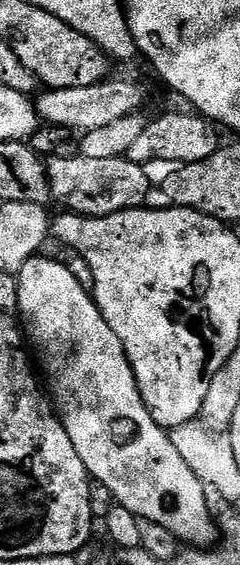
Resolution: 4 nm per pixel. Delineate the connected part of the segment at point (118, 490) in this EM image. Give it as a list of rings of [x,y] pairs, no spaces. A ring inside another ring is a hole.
[[[40,254],[33,256],[24,263],[18,274],[16,293],[20,303],[20,319],[31,347],[40,351],[48,367],[54,407],[89,477],[95,483],[106,486],[106,490],[114,494],[117,505],[125,507],[140,520],[149,520],[170,530],[177,541],[184,543],[185,540],[188,546],[215,545],[218,524],[212,521],[212,512],[208,509],[206,485],[182,460],[181,454],[171,444],[169,433],[156,425],[146,410],[140,388],[136,385],[136,375],[118,334],[110,330],[106,318],[102,318],[96,301],[92,299],[91,291],[80,285],[79,278],[66,265],[56,260],[43,260],[42,257]]]

